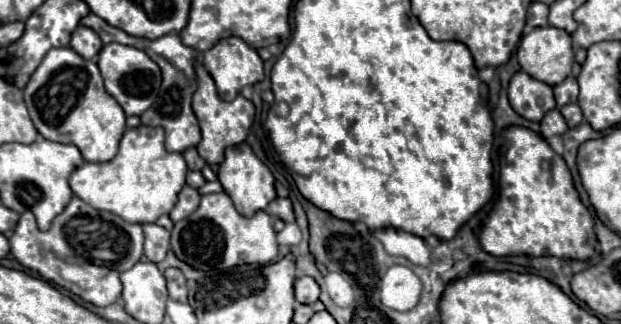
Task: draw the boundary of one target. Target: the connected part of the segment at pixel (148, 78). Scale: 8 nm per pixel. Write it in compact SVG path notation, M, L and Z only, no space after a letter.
M111 42L101 48L97 56L97 64L105 80L105 90L119 102L119 106L127 116L131 114L139 116L155 102L161 86L161 70L143 50L137 50L135 46Z

